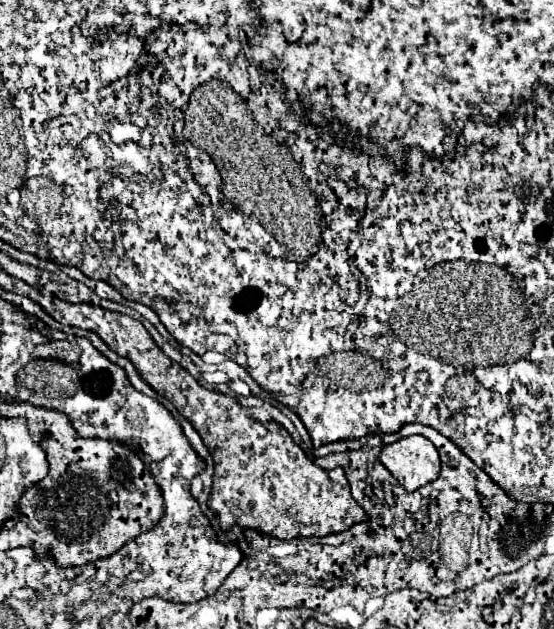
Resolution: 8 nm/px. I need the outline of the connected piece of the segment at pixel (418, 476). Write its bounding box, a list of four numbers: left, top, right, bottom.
[379,436,440,491]

